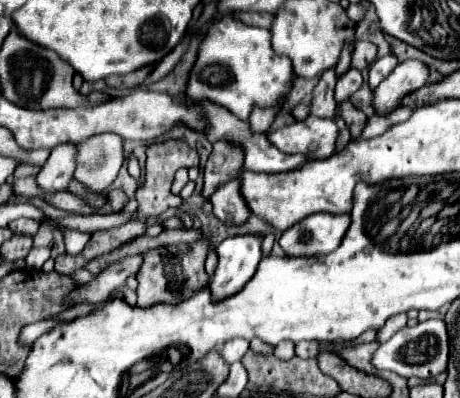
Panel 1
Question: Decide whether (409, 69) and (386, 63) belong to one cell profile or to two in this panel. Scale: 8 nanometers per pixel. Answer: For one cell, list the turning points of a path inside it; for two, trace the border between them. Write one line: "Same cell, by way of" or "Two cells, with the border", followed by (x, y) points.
Two cells, with the border (374, 89), (380, 85), (380, 82), (388, 78), (392, 70), (395, 70), (399, 64)

